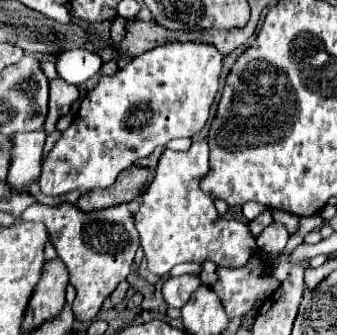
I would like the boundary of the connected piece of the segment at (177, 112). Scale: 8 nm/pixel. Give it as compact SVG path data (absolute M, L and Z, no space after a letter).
M173 42L137 56L115 76L101 76L99 84L81 100L73 124L61 134L45 158L39 178L41 192L47 196L59 196L71 190L89 192L95 188L109 188L119 172L133 166L135 160L149 156L157 146L165 146L173 138L191 138L193 134L201 132L219 90L221 70L223 54L213 44Z

